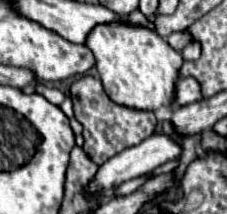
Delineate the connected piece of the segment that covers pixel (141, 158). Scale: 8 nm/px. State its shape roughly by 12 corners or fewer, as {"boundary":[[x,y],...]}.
{"boundary":[[156,132],[98,168],[92,190],[120,186],[176,160],[182,146]]}

